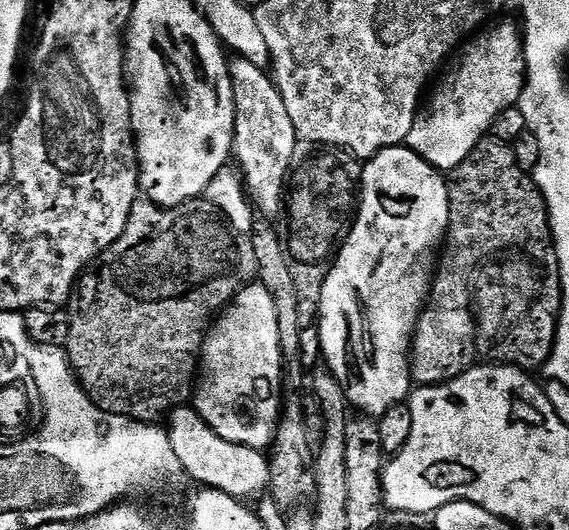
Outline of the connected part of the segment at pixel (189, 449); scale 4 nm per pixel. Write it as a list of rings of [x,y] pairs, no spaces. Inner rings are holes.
[[[188,405],[173,408],[169,421],[168,436],[181,470],[200,483],[199,486],[224,492],[241,501],[247,500],[246,497],[255,498],[269,488],[269,463],[263,452],[218,437],[195,408]]]

